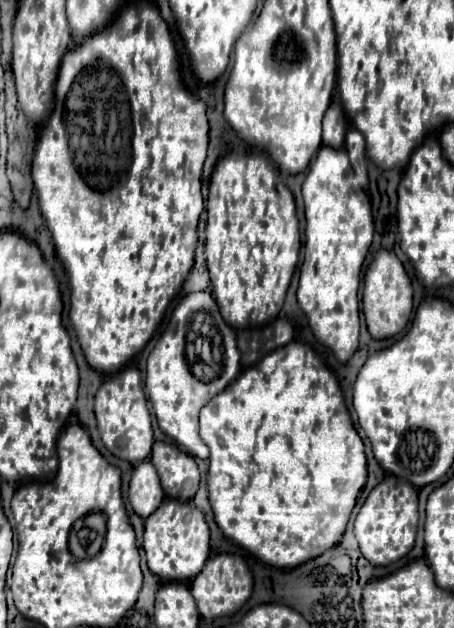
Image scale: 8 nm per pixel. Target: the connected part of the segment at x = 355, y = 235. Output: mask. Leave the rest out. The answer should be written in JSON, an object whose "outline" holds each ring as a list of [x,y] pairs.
{"outline":[[[322,146],[302,186],[306,214],[304,262],[296,300],[308,318],[314,338],[330,348],[338,362],[346,364],[358,350],[360,302],[358,286],[366,254],[374,238],[372,208],[366,192],[358,186],[346,150]]]}

